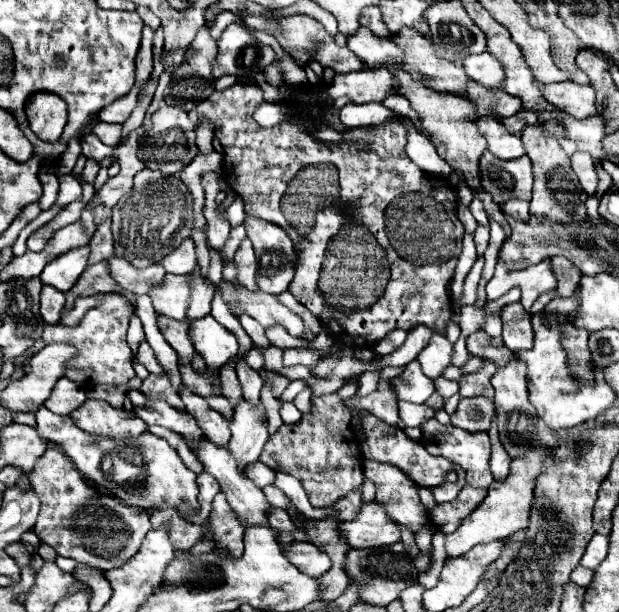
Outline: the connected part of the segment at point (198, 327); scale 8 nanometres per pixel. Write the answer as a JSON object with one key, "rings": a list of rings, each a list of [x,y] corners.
{"rings":[[[212,316],[194,320],[190,332],[194,348],[204,358],[206,366],[214,372],[220,370],[240,350],[236,336],[224,326],[220,326]]]}

